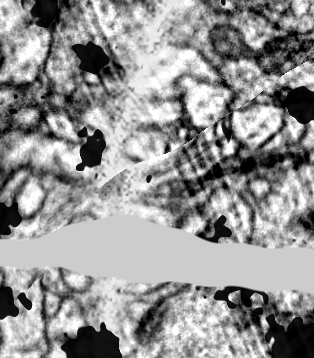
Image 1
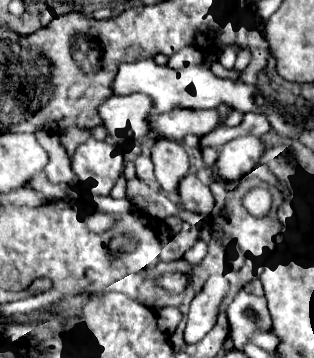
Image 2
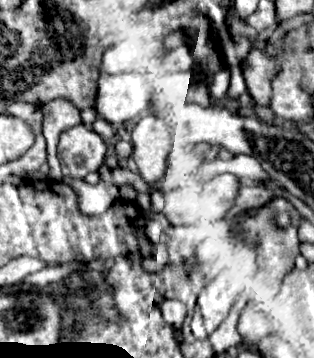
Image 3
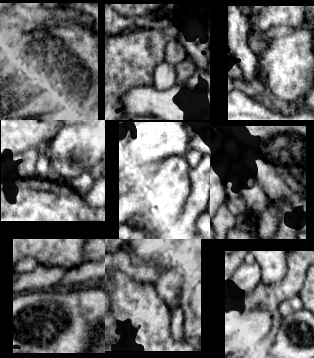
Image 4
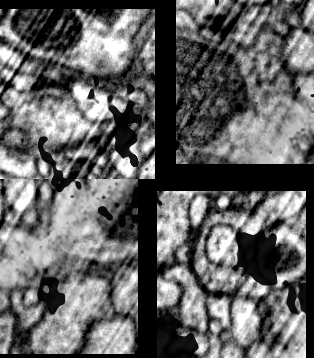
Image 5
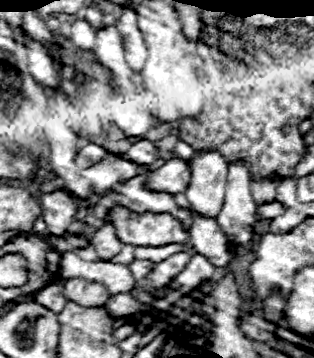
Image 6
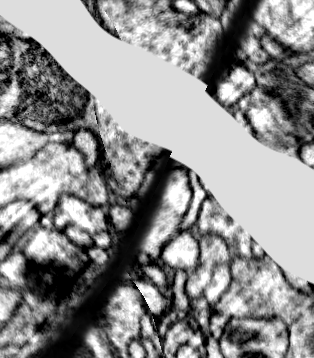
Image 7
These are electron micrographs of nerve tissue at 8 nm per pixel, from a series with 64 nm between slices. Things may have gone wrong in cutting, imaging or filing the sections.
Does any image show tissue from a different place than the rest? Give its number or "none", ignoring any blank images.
none

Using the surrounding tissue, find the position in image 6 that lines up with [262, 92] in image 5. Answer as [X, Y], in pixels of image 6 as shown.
[243, 118]

